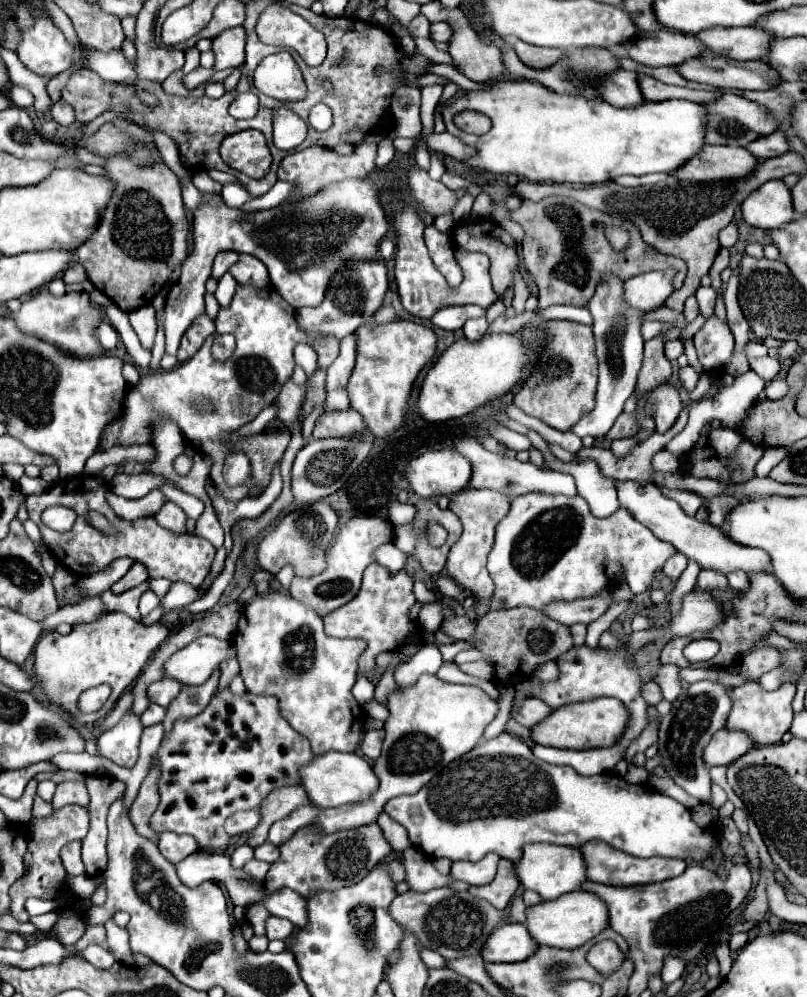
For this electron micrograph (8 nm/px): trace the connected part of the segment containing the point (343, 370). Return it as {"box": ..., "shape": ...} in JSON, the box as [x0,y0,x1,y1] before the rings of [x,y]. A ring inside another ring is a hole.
{"box":[326,334,356,410],"shape":[[[348,334],[342,340],[340,354],[327,369],[326,402],[328,410],[348,410],[350,401],[347,393],[348,378],[352,376],[356,364],[356,334]]]}

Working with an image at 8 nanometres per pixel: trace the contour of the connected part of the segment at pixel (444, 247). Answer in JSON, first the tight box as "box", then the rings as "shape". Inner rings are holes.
{"box":[424,224,462,286],"shape":[[[430,224],[424,230],[424,238],[434,266],[440,270],[440,274],[448,280],[450,286],[458,286],[462,282],[462,274],[460,274],[460,266],[454,260],[454,244],[450,234],[440,232],[434,224]]]}

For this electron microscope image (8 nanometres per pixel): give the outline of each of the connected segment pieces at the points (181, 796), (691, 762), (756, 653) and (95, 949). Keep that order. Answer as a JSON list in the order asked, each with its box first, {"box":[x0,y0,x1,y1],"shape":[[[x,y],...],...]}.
[{"box":[150,688,314,850],"shape":[[[224,688],[224,690],[220,690],[220,692],[216,692],[216,694],[212,696],[210,704],[206,706],[206,710],[204,710],[202,714],[198,714],[198,716],[194,716],[194,718],[190,718],[190,720],[178,720],[178,722],[174,724],[172,734],[164,736],[162,746],[160,746],[158,754],[154,756],[154,764],[156,764],[156,762],[160,764],[162,776],[160,776],[160,782],[158,782],[158,786],[160,786],[160,804],[158,804],[156,814],[152,814],[152,818],[150,818],[150,828],[152,828],[154,832],[158,832],[158,834],[160,834],[160,832],[166,832],[166,830],[172,830],[172,832],[176,832],[176,834],[190,834],[190,836],[194,836],[194,838],[198,840],[198,844],[200,844],[202,850],[224,850],[224,848],[228,846],[228,842],[230,842],[230,836],[228,836],[226,830],[224,830],[224,822],[226,822],[232,814],[236,814],[236,812],[240,812],[240,810],[256,810],[256,808],[260,808],[262,800],[264,800],[264,798],[268,796],[268,792],[272,792],[274,788],[298,784],[298,782],[300,782],[300,768],[306,766],[312,758],[314,758],[314,754],[312,754],[312,750],[310,750],[310,742],[308,742],[302,734],[298,734],[298,732],[280,716],[280,708],[278,708],[278,700],[276,700],[276,698],[272,698],[272,696],[254,696],[254,694],[248,694],[248,692],[242,694],[242,696],[234,696],[234,694],[230,692],[230,688]]]},{"box":[658,680,732,802],"shape":[[[700,680],[690,684],[690,688],[672,702],[672,710],[660,720],[658,758],[666,768],[666,774],[700,802],[710,800],[710,772],[702,760],[702,750],[712,738],[712,734],[726,726],[730,708],[732,698],[724,684],[712,680]]]},{"box":[742,648,782,680],"shape":[[[756,648],[742,658],[742,676],[748,680],[758,680],[762,674],[782,664],[780,650],[776,648]]]},{"box":[80,946,114,970],"shape":[[[88,946],[84,952],[80,952],[80,956],[84,956],[92,966],[102,968],[102,970],[114,964],[114,956],[106,948],[100,948],[100,946]]]}]

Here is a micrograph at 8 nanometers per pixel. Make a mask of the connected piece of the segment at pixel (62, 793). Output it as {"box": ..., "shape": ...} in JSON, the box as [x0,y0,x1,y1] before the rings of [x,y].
{"box":[54,782,88,808],"shape":[[[60,782],[58,788],[56,788],[56,794],[54,794],[54,808],[62,808],[66,806],[68,802],[78,802],[80,806],[88,808],[88,790],[84,786],[84,782]]]}

